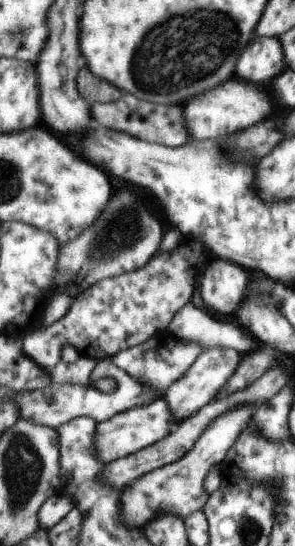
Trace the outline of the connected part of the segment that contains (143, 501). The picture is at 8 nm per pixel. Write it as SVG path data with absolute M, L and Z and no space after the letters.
M238 406L234 410L228 410L226 414L214 418L210 426L202 432L202 436L194 444L194 447L185 454L183 458L167 466L154 470L132 482L122 490L120 502L120 516L126 522L126 526L144 529L144 524L156 518L158 514L172 514L178 518L188 518L192 512L203 510L209 498L208 492L204 490L206 474L223 463L230 448L238 440L238 436L248 428L251 422L253 409L250 406Z

